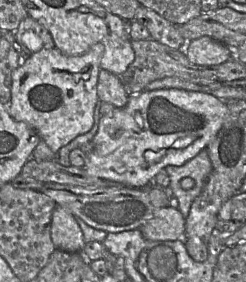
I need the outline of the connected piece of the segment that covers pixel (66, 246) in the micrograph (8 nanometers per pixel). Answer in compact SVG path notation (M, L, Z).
M59 205L52 214L51 239L57 250L83 254L85 241L76 217Z

